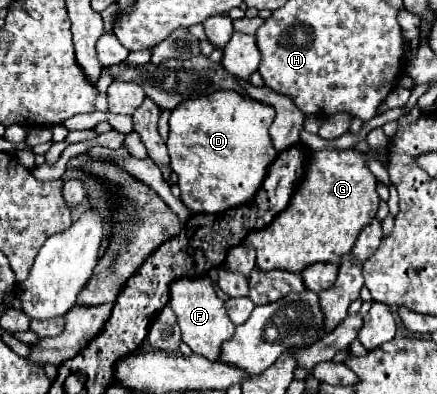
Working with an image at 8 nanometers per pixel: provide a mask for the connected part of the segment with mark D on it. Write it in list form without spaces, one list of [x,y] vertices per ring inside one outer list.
[[[217,90],[211,96],[183,100],[177,104],[177,108],[171,112],[169,118],[171,130],[167,138],[167,148],[169,148],[171,168],[179,176],[177,186],[181,188],[181,200],[189,210],[223,212],[227,208],[247,204],[255,196],[259,184],[263,184],[263,176],[267,174],[267,168],[273,164],[277,156],[269,136],[269,126],[273,118],[275,118],[275,110],[269,104],[259,104],[257,100],[237,94],[235,90]]]

